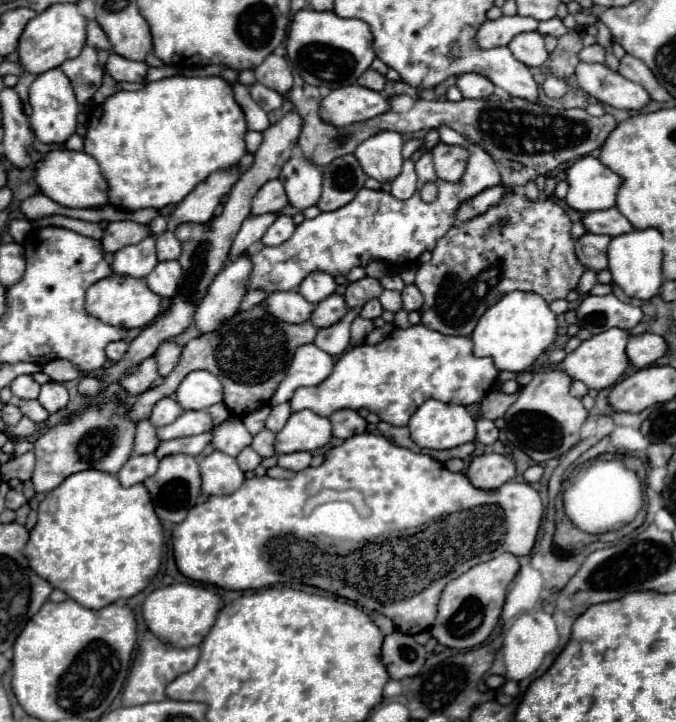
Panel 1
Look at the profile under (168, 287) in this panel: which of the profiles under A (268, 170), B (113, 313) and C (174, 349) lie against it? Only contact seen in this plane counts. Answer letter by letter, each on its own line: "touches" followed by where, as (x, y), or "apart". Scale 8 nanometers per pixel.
A: touches (179, 278)
B: touches (151, 289)
C: apart

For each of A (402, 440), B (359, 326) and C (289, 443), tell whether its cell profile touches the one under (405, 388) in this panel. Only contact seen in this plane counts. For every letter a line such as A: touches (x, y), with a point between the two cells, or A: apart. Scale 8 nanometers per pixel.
A: touches (393, 424)
B: touches (357, 344)
C: touches (311, 411)

